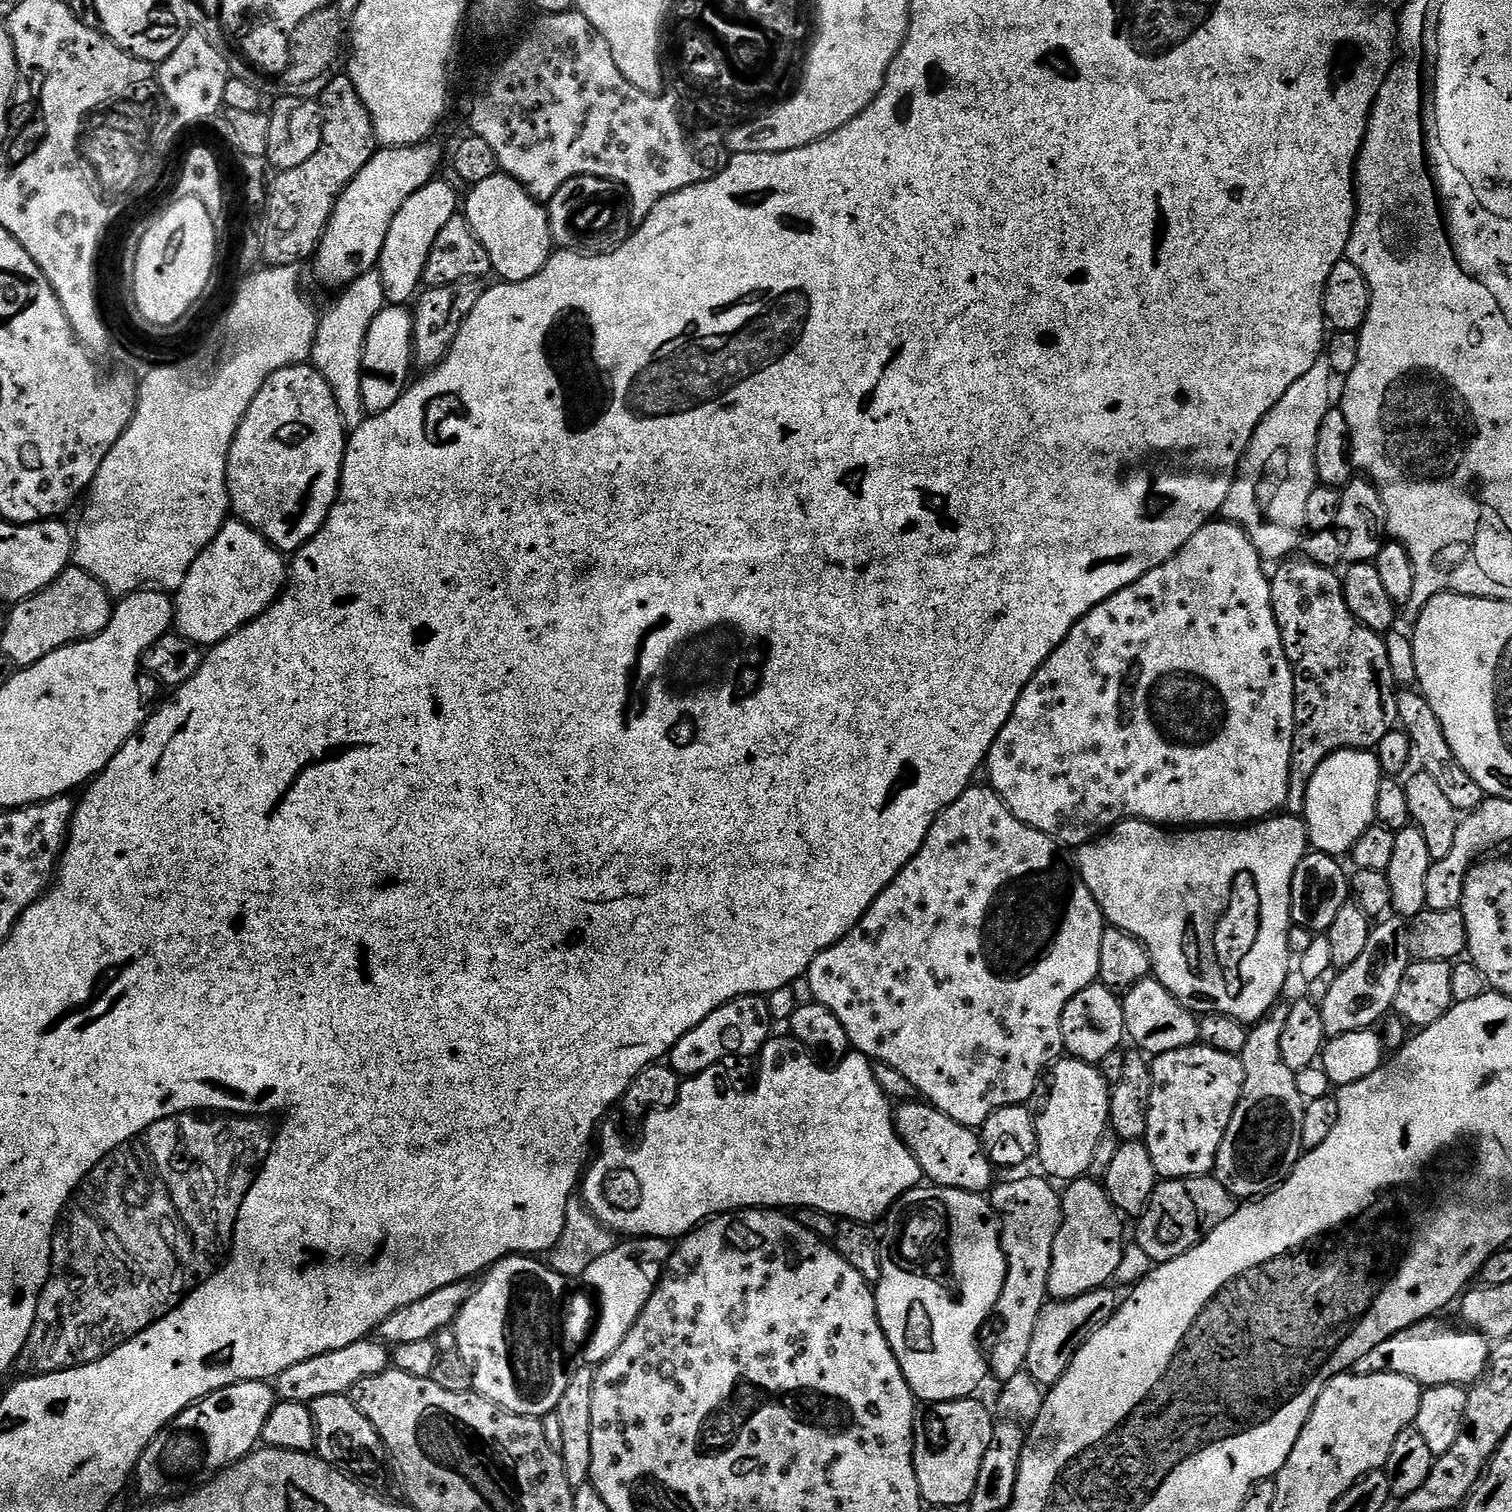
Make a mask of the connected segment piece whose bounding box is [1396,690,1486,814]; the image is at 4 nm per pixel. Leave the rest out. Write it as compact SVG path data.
M1419 690L1397 691L1396 705L1399 727L1408 736L1415 759L1420 759L1419 767L1430 774L1430 778L1434 778L1435 784L1442 789L1444 797L1448 799L1450 806L1456 808L1457 813L1474 812L1486 799L1486 794L1478 786L1478 782L1474 782L1474 778L1470 778L1470 774L1462 770L1458 758L1454 758L1454 750L1450 750L1450 742L1446 742L1442 722L1438 722L1438 714L1430 710L1430 702L1426 702L1424 693Z

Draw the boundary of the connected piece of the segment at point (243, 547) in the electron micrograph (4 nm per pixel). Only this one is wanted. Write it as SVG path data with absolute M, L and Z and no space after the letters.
M235 518L229 519L220 533L198 554L194 566L186 574L174 592L174 628L179 635L193 640L201 646L220 644L233 636L239 628L246 627L251 620L258 618L278 599L286 587L290 575L285 553L276 549L263 534L255 532L249 524Z

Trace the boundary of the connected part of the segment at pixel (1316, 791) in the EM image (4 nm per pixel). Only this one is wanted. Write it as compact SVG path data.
M1347 748L1330 754L1314 778L1310 778L1304 795L1302 819L1308 827L1308 843L1317 852L1337 858L1351 853L1352 847L1366 834L1376 819L1378 786L1382 779L1382 769L1377 753L1363 748Z

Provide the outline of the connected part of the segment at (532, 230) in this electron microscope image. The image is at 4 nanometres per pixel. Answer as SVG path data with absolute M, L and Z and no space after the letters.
M503 174L471 185L469 192L472 193L465 204L463 201L462 214L468 220L478 242L486 246L493 273L509 284L534 278L534 274L538 274L538 270L546 266L554 251L547 207L534 199L513 176Z

